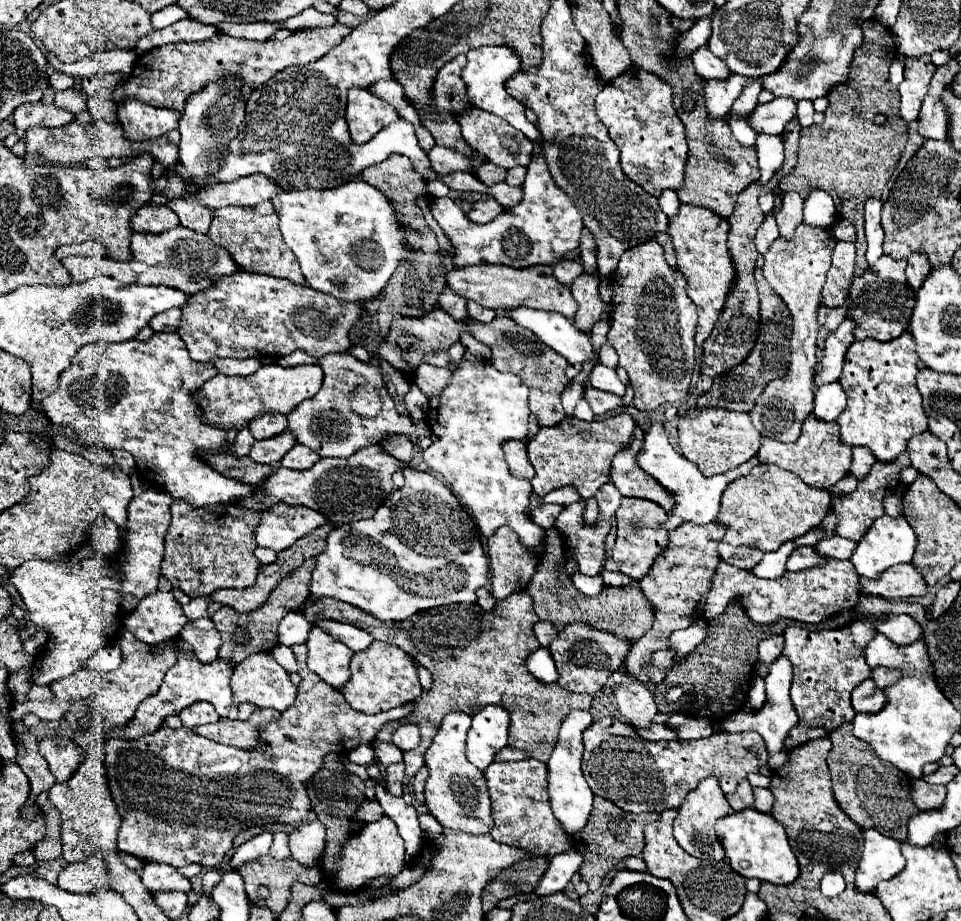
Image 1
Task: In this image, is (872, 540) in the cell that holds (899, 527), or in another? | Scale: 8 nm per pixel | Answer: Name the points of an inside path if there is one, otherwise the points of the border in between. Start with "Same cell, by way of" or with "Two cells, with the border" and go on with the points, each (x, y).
Same cell, by way of (883, 534)

